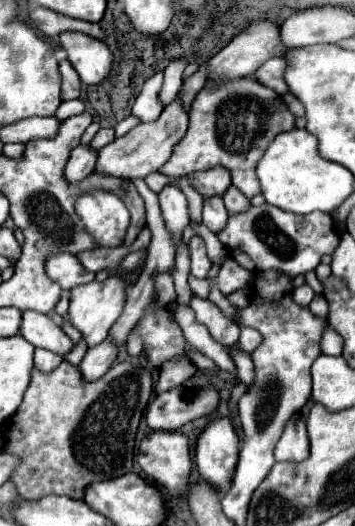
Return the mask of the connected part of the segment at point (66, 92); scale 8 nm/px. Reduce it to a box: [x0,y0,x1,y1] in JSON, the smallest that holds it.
[59,60,81,100]

